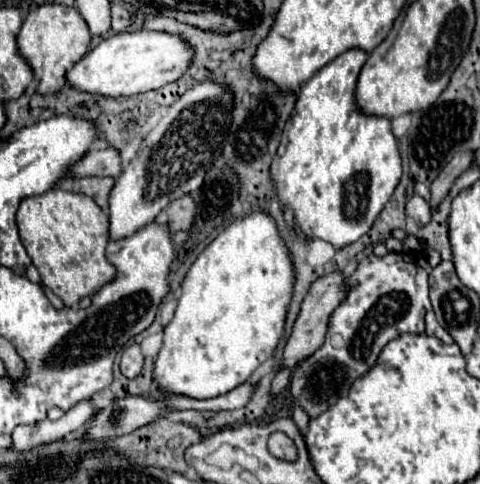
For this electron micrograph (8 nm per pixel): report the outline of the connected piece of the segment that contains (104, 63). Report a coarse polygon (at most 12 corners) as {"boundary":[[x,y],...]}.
{"boundary":[[131,31],[103,39],[69,85],[121,97],[187,71],[177,35]]}

